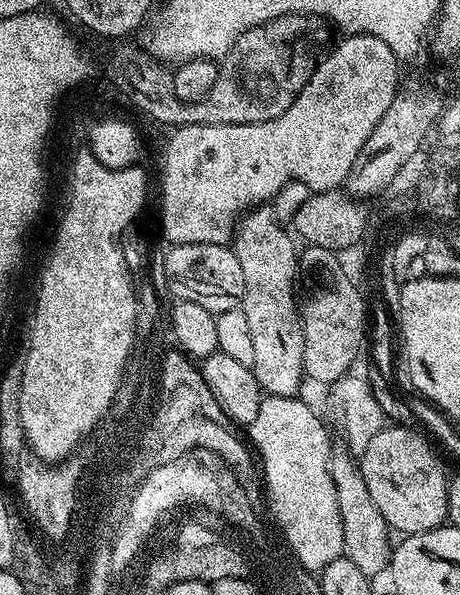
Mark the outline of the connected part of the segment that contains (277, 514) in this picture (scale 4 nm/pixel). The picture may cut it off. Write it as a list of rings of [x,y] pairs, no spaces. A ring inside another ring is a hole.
[[[270,394],[262,397],[259,404],[259,412],[255,415],[255,420],[249,427],[247,427],[247,434],[253,441],[252,449],[255,451],[256,457],[259,459],[260,469],[263,471],[263,489],[267,495],[267,510],[276,526],[280,530],[282,536],[285,538],[287,544],[291,544],[294,549],[294,556],[298,558],[299,564],[303,568],[312,572],[320,572],[323,568],[327,568],[327,564],[331,564],[331,560],[342,557],[345,553],[345,541],[343,540],[343,520],[339,516],[339,500],[337,499],[337,485],[333,482],[331,476],[331,449],[329,450],[329,434],[325,431],[325,426],[321,423],[321,418],[308,406],[305,402],[300,402],[300,397],[294,396],[288,398],[287,396],[275,396]]]

